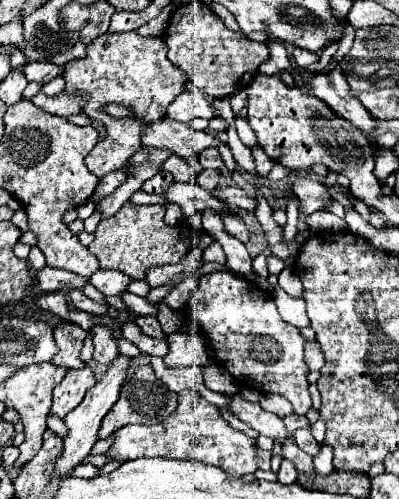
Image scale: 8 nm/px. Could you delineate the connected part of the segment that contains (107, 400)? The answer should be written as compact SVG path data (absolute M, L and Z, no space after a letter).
M119 354L117 360L113 360L113 366L109 368L109 372L107 372L93 388L87 390L83 402L63 418L65 426L67 426L67 434L63 436L63 450L61 450L59 458L55 460L55 468L53 468L53 474L55 474L55 476L65 476L65 474L69 474L69 472L71 472L75 466L79 466L79 464L83 462L83 458L91 452L93 444L97 442L97 430L99 430L99 426L101 426L101 420L103 420L103 416L107 414L107 410L111 410L111 406L117 402L119 390L121 390L123 382L127 380L127 364L129 364L129 356Z

